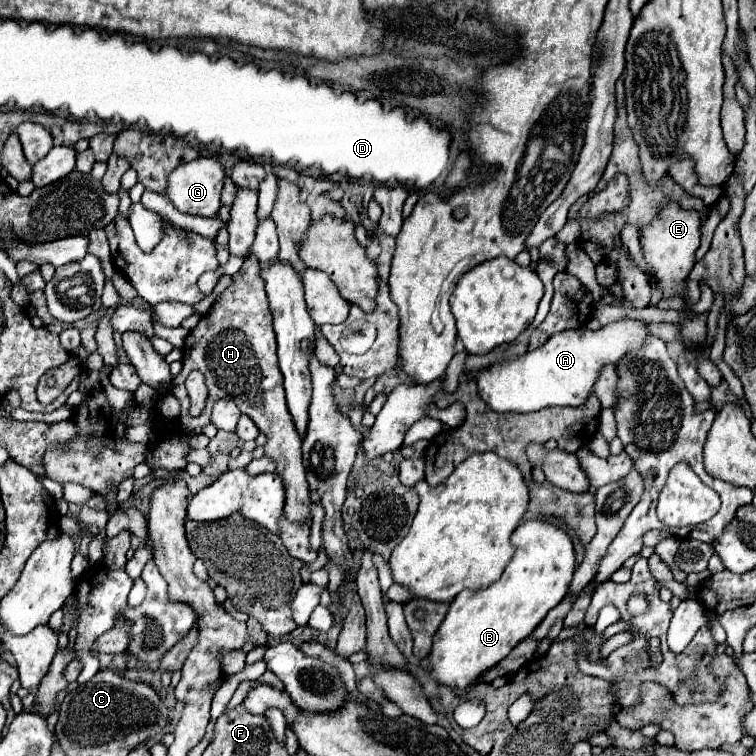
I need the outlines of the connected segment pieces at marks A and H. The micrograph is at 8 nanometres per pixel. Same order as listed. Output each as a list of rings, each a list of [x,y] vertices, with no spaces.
[[[616,321],[604,325],[600,331],[570,329],[552,335],[540,349],[528,351],[512,361],[496,363],[490,369],[478,373],[476,383],[482,399],[498,413],[516,411],[516,413],[530,413],[552,405],[570,405],[578,407],[584,405],[592,387],[598,379],[602,365],[612,363],[624,357],[634,347],[642,347],[644,339],[648,339],[646,323],[644,321]]]
[[[250,255],[242,269],[232,277],[232,283],[226,287],[226,291],[222,291],[218,295],[218,299],[214,301],[212,309],[202,315],[202,319],[198,321],[198,325],[188,333],[188,337],[184,339],[184,349],[182,349],[182,371],[180,375],[172,381],[174,389],[174,397],[184,401],[184,381],[188,377],[190,371],[198,369],[204,373],[206,377],[206,387],[208,387],[208,401],[206,401],[206,423],[210,423],[210,411],[212,405],[218,399],[224,399],[228,395],[228,399],[232,399],[242,413],[246,413],[256,427],[266,435],[266,443],[264,443],[264,453],[266,457],[270,457],[276,463],[276,471],[282,477],[284,485],[286,485],[286,505],[284,505],[284,517],[290,523],[308,523],[312,521],[312,501],[310,501],[310,493],[308,493],[308,483],[304,477],[304,467],[302,467],[302,437],[298,435],[292,417],[288,413],[288,405],[284,399],[284,385],[282,385],[282,371],[278,367],[278,357],[276,357],[276,337],[274,337],[274,329],[272,329],[272,315],[268,309],[268,299],[266,299],[266,291],[264,291],[264,281],[260,277],[260,263],[254,255]]]

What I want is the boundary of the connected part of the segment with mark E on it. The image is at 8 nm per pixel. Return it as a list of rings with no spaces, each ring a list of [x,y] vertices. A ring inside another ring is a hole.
[[[662,205],[662,213],[640,231],[640,245],[644,255],[644,271],[656,279],[664,299],[674,295],[686,297],[686,279],[696,263],[696,249],[700,247],[700,225],[702,217],[694,209],[678,209],[678,205]],[[658,241],[658,243],[656,243]]]

